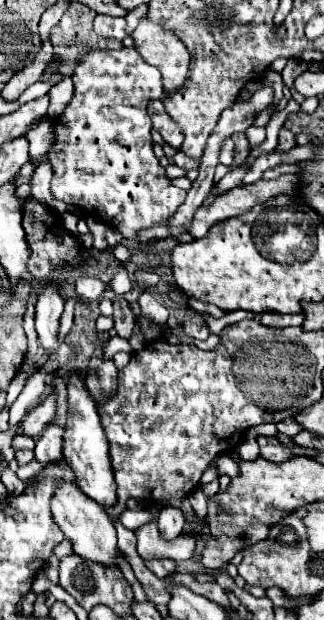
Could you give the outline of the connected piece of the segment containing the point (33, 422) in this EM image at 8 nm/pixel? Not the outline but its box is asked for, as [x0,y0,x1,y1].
[21,394,55,434]

